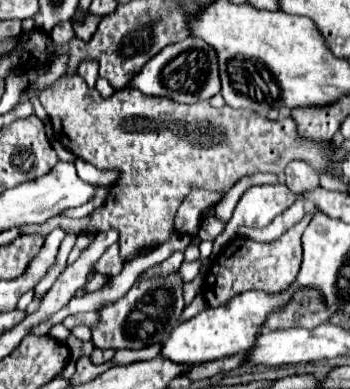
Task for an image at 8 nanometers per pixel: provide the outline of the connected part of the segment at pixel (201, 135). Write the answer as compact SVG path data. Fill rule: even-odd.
M81 76L73 78L59 78L55 84L45 88L41 94L41 104L47 110L57 140L73 152L77 158L93 164L97 170L117 170L119 178L113 188L109 188L105 202L95 208L85 218L66 218L56 216L43 222L43 224L27 224L21 228L21 234L41 234L47 236L53 228L62 228L66 233L97 234L107 230L119 232L119 256L123 262L127 262L133 254L155 248L163 242L167 242L173 234L173 216L183 200L187 196L187 190L191 186L201 186L209 190L221 190L227 192L239 178L251 176L255 172L271 172L281 174L285 170L285 164L291 160L307 160L313 164L315 170L323 170L327 164L331 164L331 152L333 146L329 144L315 144L305 138L297 136L295 122L291 118L281 120L269 120L253 110L235 110L231 106L213 108L209 102L195 102L195 104L179 104L171 98L161 96L145 96L139 90L123 88L117 90L111 98L101 98L95 88L87 88L85 80Z

